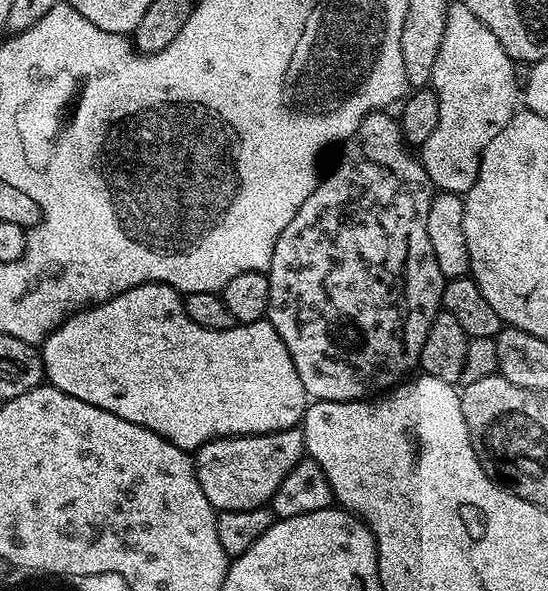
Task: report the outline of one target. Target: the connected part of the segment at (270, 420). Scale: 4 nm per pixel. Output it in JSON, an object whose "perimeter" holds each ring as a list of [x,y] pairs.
{"perimeter":[[[143,283],[132,287],[126,293],[116,295],[104,303],[85,307],[71,315],[55,327],[45,337],[42,344],[44,356],[44,374],[51,386],[62,389],[62,393],[70,393],[70,397],[78,397],[78,401],[86,401],[90,405],[98,405],[98,409],[106,409],[106,413],[114,413],[122,417],[122,421],[134,421],[134,425],[142,425],[154,433],[158,433],[166,441],[170,441],[183,451],[195,452],[211,439],[227,439],[234,435],[265,435],[275,431],[285,431],[297,426],[303,420],[304,410],[309,405],[308,394],[304,391],[302,377],[298,377],[298,369],[294,369],[294,361],[282,345],[282,337],[269,323],[241,323],[225,331],[202,329],[202,325],[194,325],[190,317],[186,317],[184,300],[181,292],[176,291],[165,283]]]}

